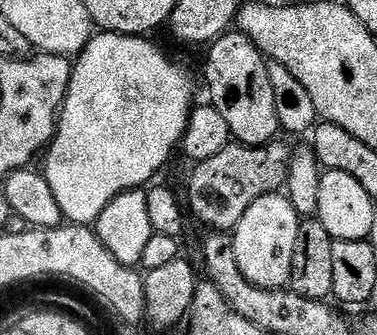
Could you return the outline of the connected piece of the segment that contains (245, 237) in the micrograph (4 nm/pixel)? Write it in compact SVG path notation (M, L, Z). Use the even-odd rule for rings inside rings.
M280 192L262 196L246 208L231 235L230 249L238 260L238 268L242 268L242 276L246 276L250 284L267 290L278 290L289 285L294 244L297 243L301 221L301 215L297 214L288 197Z

